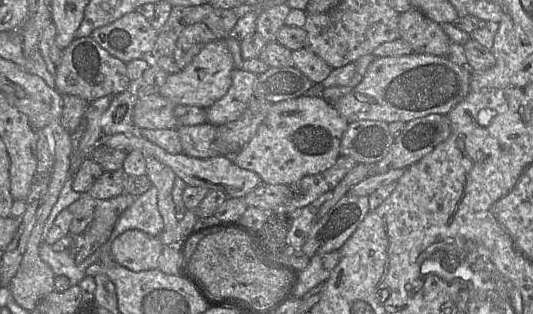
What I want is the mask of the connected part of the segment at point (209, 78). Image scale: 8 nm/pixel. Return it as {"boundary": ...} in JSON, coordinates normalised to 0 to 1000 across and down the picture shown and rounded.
{"boundary":[[[403,124],[386,140],[343,220],[315,236],[296,299],[328,334],[370,338],[386,347],[417,312],[435,264],[439,201],[422,127]]]}

